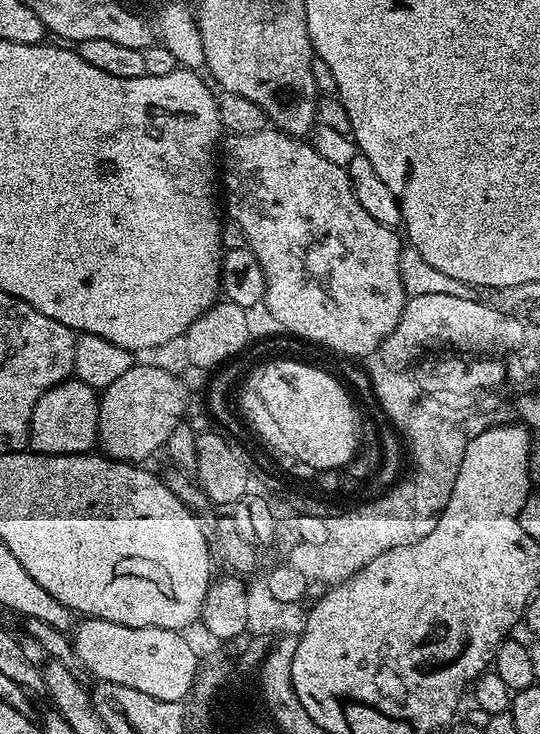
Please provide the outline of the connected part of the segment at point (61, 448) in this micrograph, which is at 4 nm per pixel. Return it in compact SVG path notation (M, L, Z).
M69 378L54 385L46 390L46 394L42 394L42 398L38 398L34 406L28 435L31 451L40 452L44 456L79 456L91 453L98 444L96 431L99 413L97 389L91 388L89 384Z

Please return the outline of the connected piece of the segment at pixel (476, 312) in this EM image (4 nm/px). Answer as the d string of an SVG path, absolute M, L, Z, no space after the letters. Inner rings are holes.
M418 294L411 297L404 305L404 313L394 326L382 345L382 357L385 363L393 366L408 366L411 360L419 361L425 354L432 354L435 348L448 348L456 354L468 354L464 352L486 352L493 354L497 348L512 348L521 339L520 326L515 324L515 315L503 312L491 302L485 302L477 298L457 298L451 294Z

